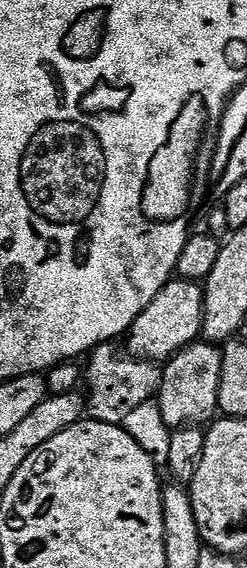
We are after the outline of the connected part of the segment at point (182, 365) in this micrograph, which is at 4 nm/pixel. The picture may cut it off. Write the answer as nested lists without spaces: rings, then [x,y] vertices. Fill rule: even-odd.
[[[200,339],[194,345],[186,345],[176,357],[162,366],[163,382],[160,384],[157,400],[165,423],[172,430],[199,427],[204,424],[202,421],[210,422],[216,416],[219,407],[222,358],[223,354],[218,344]]]

